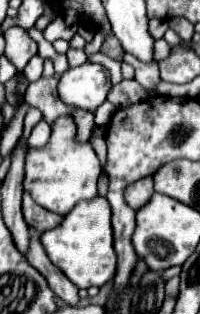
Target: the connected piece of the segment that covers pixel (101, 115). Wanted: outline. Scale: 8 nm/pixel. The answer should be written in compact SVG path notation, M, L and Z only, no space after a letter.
M104 102L98 110L96 110L96 126L106 126L110 122L114 114L114 106L110 102Z

